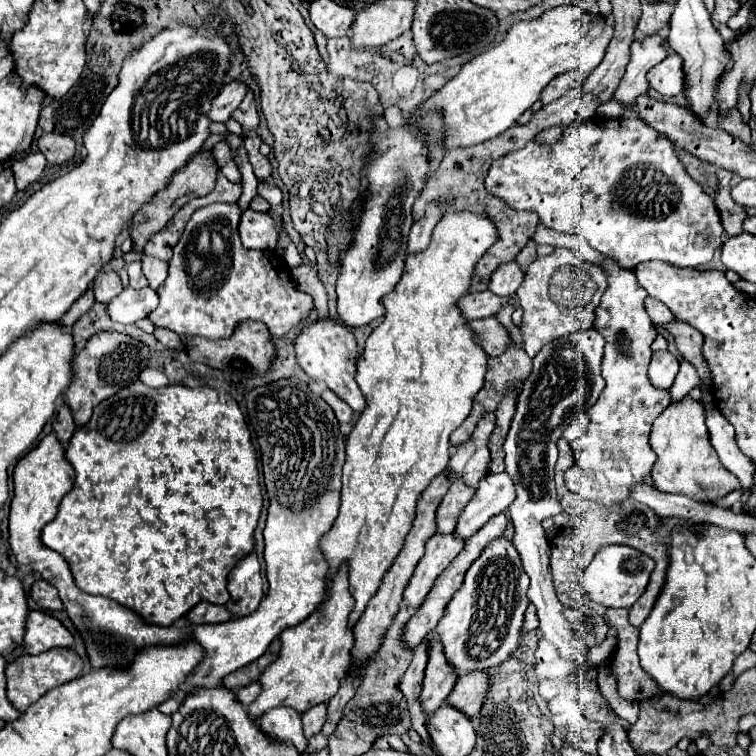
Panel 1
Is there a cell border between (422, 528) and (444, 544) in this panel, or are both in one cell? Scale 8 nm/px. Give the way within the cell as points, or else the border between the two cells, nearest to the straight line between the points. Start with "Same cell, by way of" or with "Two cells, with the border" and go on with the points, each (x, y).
Two cells, with the border (403, 600), (403, 593), (415, 572), (415, 567), (424, 555), (425, 543), (436, 532)

